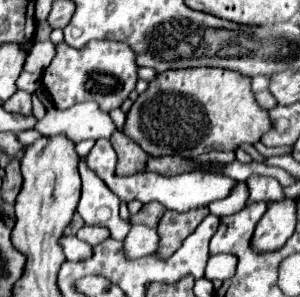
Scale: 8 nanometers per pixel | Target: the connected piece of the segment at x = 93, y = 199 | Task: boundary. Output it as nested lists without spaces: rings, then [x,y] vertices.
[[[84,158],[80,160],[78,168],[82,176],[82,196],[76,208],[78,214],[84,218],[86,224],[106,226],[114,240],[124,240],[124,236],[128,234],[130,222],[124,222],[118,216],[120,200],[116,200],[110,188],[104,186],[102,180],[98,180],[98,176],[84,164]]]

